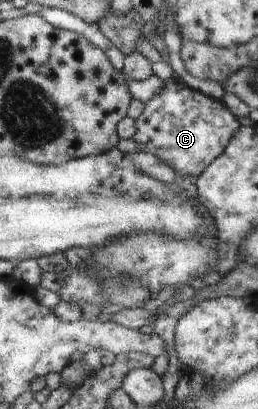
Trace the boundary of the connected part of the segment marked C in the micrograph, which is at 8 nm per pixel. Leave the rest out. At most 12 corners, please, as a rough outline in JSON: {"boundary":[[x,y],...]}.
{"boundary":[[173,77],[131,139],[177,172],[202,175],[239,130],[218,99]]}

